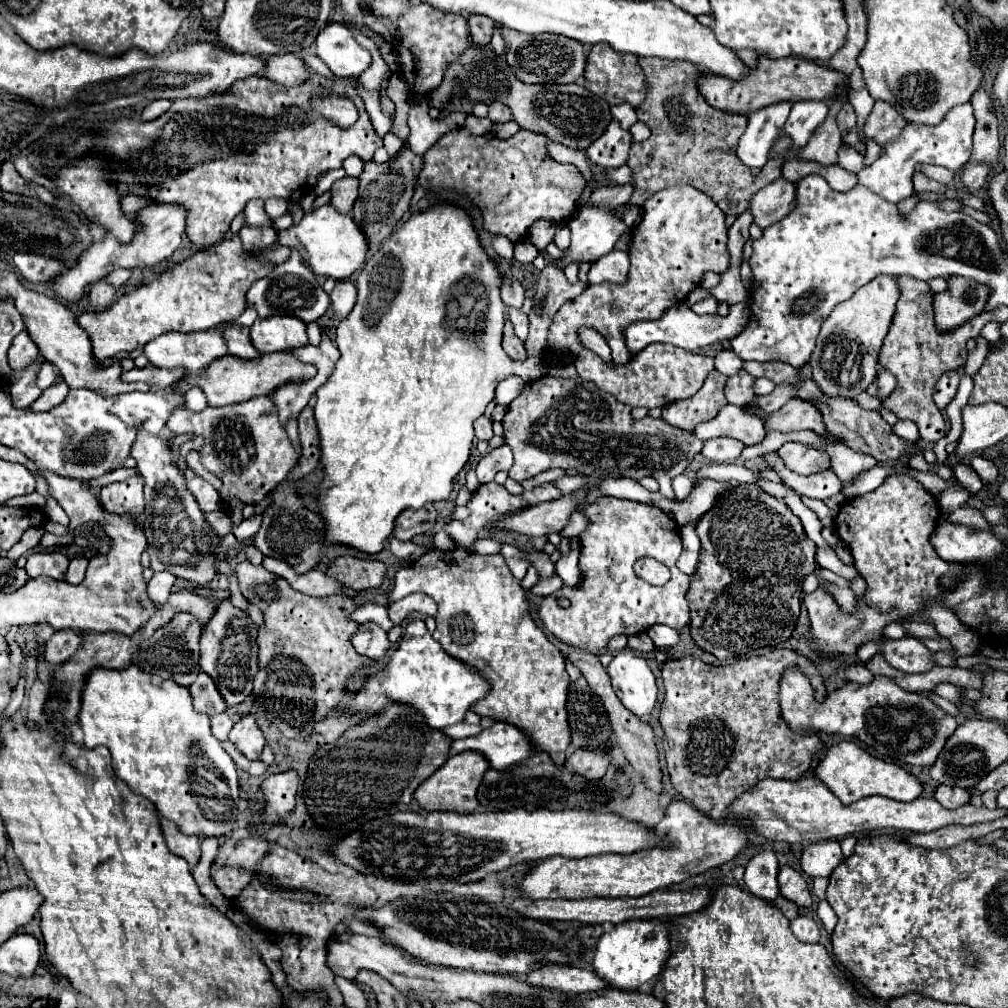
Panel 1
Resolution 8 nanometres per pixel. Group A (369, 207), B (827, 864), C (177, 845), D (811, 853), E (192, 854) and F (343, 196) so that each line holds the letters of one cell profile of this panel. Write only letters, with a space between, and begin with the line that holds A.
A
B D
C E
F

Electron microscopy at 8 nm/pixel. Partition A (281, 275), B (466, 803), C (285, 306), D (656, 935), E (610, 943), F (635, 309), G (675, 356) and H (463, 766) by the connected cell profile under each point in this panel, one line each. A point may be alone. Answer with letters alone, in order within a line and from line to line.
A C
B H
D E
F
G

